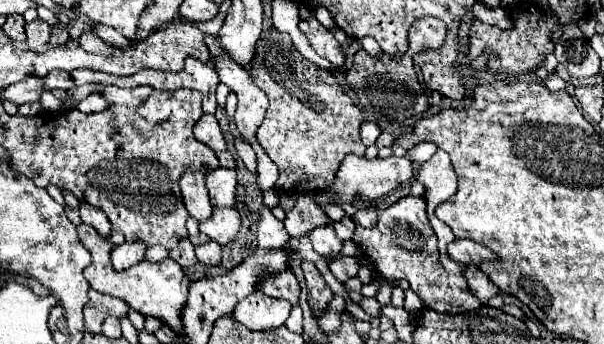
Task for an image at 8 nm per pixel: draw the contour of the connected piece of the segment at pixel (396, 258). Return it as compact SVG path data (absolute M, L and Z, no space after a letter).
M406 195L392 203L388 209L380 211L378 223L374 227L366 229L358 225L354 231L354 243L368 255L376 273L386 279L406 279L424 307L448 315L478 309L480 301L470 293L468 281L464 277L446 273L440 263L440 251L436 241L438 239L426 215L426 201L424 197L414 195Z

